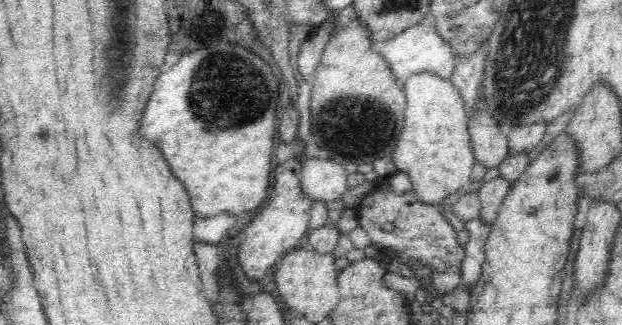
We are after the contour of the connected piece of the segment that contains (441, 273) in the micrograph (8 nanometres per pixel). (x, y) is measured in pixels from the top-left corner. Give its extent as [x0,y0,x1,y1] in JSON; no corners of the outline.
[355,171,465,296]

